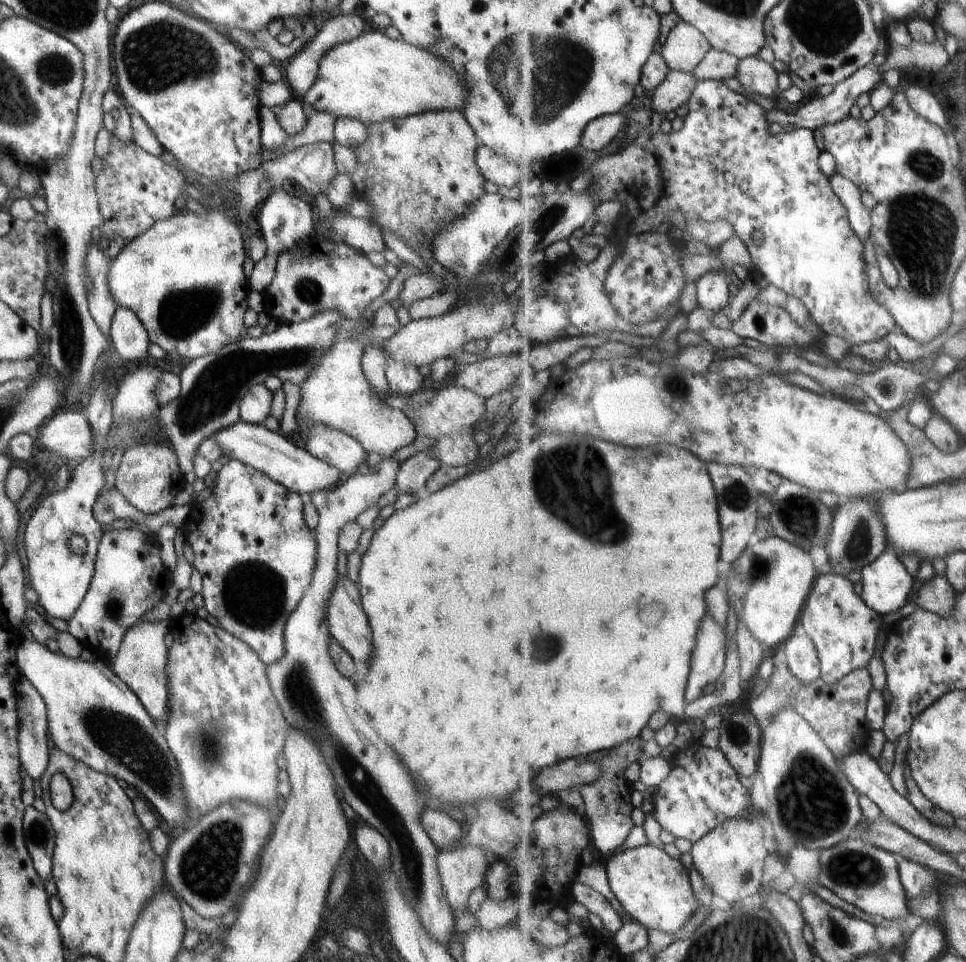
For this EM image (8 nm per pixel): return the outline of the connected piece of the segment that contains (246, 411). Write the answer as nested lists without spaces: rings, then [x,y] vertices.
[[[265,384],[254,386],[241,399],[239,414],[242,421],[253,424],[264,424],[268,414],[271,414],[273,393],[266,388]]]

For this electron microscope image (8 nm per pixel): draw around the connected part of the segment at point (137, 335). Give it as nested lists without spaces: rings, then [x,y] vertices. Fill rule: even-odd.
[[[119,305],[115,311],[109,338],[114,350],[124,362],[140,364],[149,355],[148,346],[151,341],[144,326],[134,312]]]

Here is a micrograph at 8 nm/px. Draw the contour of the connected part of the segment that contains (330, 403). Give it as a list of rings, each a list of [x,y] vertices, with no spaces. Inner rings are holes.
[[[340,338],[336,340],[330,349],[320,358],[317,367],[311,370],[311,374],[299,385],[301,400],[297,407],[297,426],[299,428],[293,434],[294,441],[304,444],[300,436],[300,429],[308,429],[313,425],[323,425],[325,428],[336,430],[356,440],[369,454],[376,452],[382,458],[394,457],[396,452],[413,443],[417,432],[413,422],[399,409],[392,409],[385,402],[385,396],[378,394],[368,383],[364,375],[361,361],[366,346],[360,340]]]

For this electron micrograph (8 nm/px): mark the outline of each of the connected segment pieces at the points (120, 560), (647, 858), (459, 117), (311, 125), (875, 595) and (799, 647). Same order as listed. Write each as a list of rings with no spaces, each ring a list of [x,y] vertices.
[[[135,529],[110,530],[104,532],[95,559],[95,572],[84,600],[76,613],[68,621],[68,633],[76,637],[84,649],[88,649],[96,655],[96,659],[102,659],[112,664],[116,654],[120,651],[123,637],[128,628],[134,626],[148,611],[157,606],[172,587],[172,572],[168,571],[160,557],[160,546],[157,536],[153,533],[143,534]]]
[[[646,844],[619,850],[607,862],[606,869],[611,890],[626,910],[628,919],[639,921],[646,929],[682,935],[684,926],[699,908],[690,870],[664,848]]]
[[[441,111],[441,112],[426,112],[420,115],[406,116],[398,119],[387,119],[382,123],[371,123],[367,127],[367,136],[362,145],[359,145],[355,152],[357,159],[354,171],[349,175],[350,181],[353,185],[354,194],[358,192],[362,196],[362,202],[366,202],[375,213],[375,224],[381,229],[381,231],[392,232],[396,234],[398,238],[407,247],[418,251],[423,245],[428,245],[428,248],[432,248],[432,240],[434,236],[437,236],[437,231],[444,231],[446,228],[459,217],[461,218],[466,210],[479,200],[486,193],[484,190],[484,184],[487,179],[480,173],[475,159],[478,146],[480,145],[479,139],[476,137],[474,130],[470,127],[470,124],[466,121],[462,111]]]
[[[304,106],[308,114],[308,121],[304,130],[299,134],[288,136],[287,142],[280,151],[261,151],[261,161],[272,161],[278,159],[283,153],[292,151],[300,146],[315,144],[318,142],[331,142],[333,140],[333,127],[336,118],[329,113],[316,111],[312,106]]]
[[[892,546],[861,572],[861,596],[870,608],[882,616],[890,612],[899,612],[911,601],[919,586],[919,582],[912,578]]]
[[[801,621],[795,634],[786,642],[785,651],[789,668],[803,684],[812,685],[823,679],[822,662],[817,645]]]

